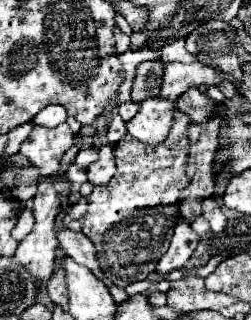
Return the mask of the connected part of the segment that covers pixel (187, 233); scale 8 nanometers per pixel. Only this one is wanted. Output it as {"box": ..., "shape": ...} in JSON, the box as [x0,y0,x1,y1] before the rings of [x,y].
{"box":[155,220,199,276],"shape":[[[179,220],[177,226],[175,226],[171,246],[169,246],[167,254],[159,260],[159,266],[157,266],[155,272],[167,276],[169,272],[177,270],[179,266],[183,266],[193,256],[197,244],[199,244],[199,236],[191,228],[191,224],[187,220]]]}

